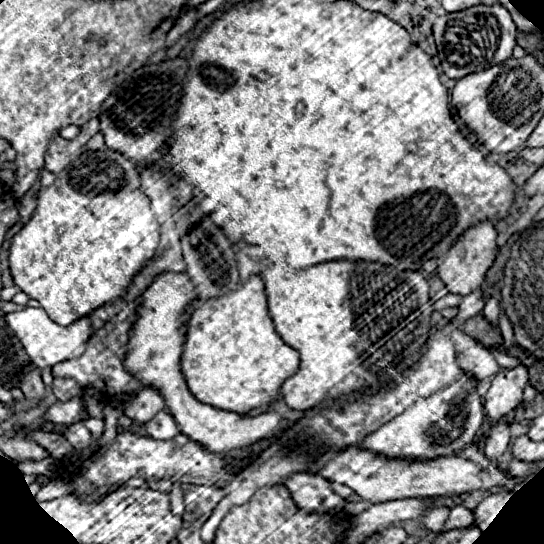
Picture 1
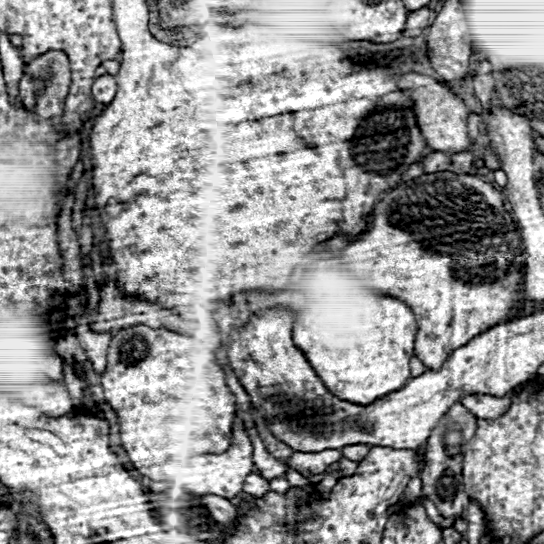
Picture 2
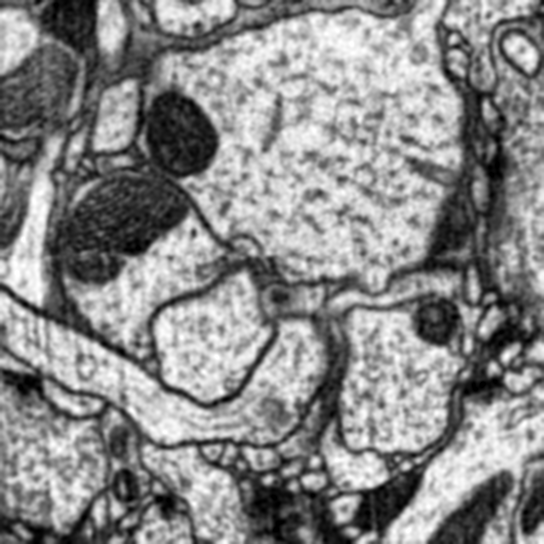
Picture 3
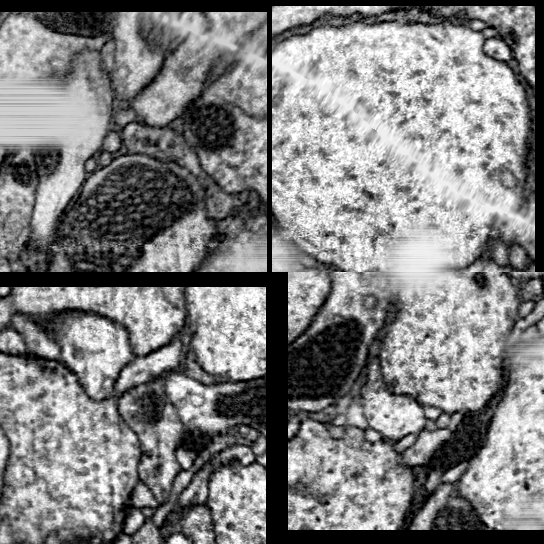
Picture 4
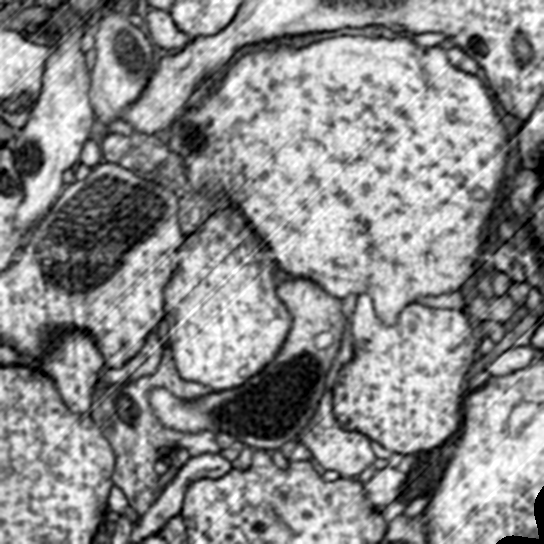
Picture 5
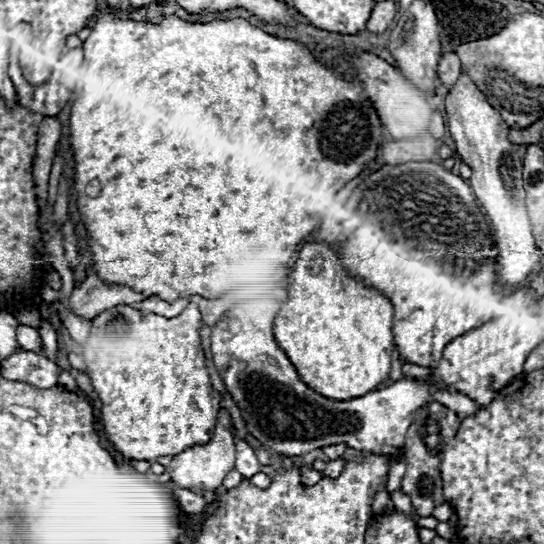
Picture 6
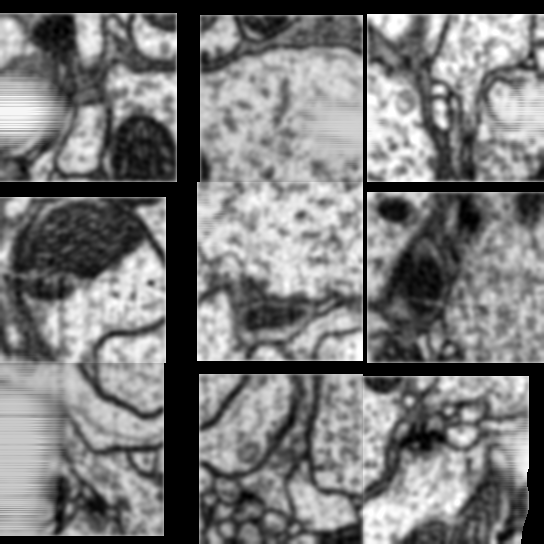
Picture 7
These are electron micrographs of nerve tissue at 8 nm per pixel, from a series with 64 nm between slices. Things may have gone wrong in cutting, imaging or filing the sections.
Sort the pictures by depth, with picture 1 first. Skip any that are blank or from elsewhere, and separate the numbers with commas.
1, 7, 3, 2, 6, 4, 5

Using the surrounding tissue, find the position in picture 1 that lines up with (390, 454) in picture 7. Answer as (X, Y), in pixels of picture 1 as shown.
(20, 223)

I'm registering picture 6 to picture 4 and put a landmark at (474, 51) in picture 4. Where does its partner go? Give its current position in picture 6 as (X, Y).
(94, 60)

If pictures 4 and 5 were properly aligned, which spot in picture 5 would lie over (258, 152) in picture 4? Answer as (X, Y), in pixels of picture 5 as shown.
(236, 165)

